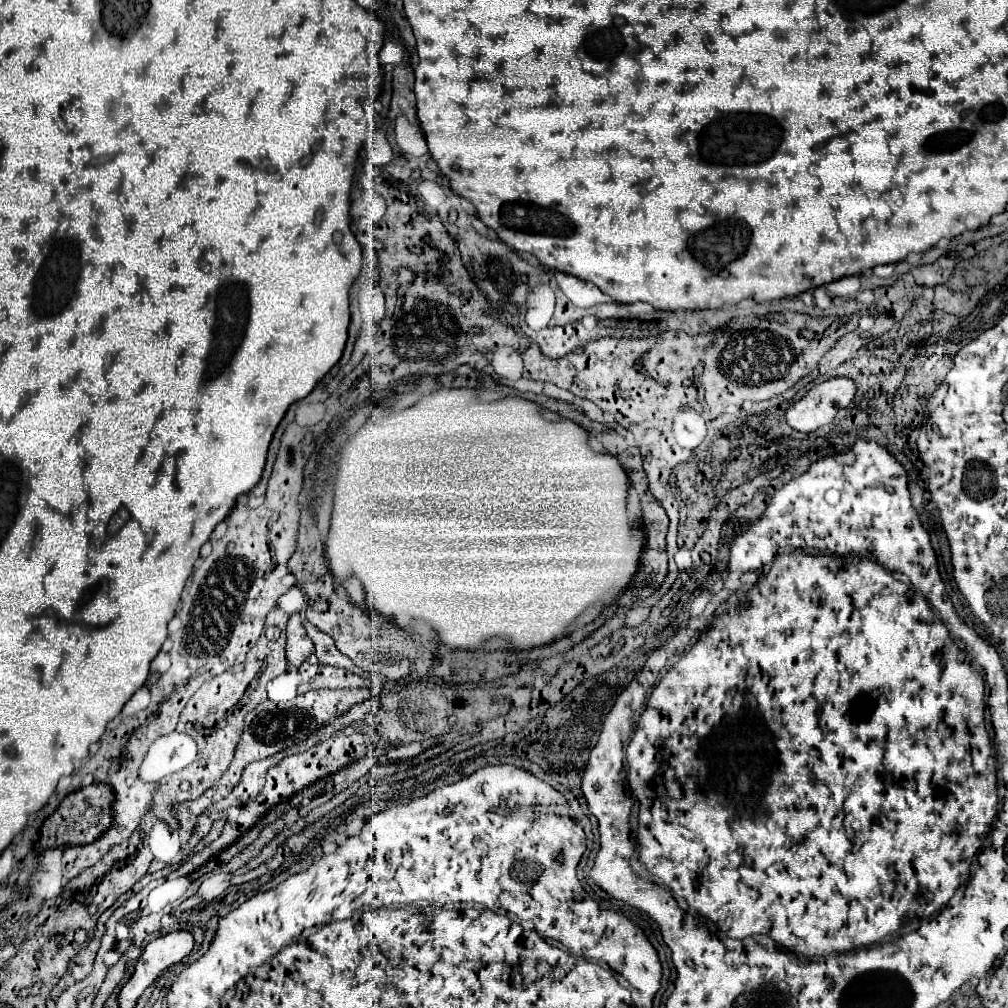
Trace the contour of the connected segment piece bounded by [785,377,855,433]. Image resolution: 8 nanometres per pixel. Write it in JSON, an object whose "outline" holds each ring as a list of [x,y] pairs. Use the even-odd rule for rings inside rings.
{"outline":[[[845,377],[823,381],[809,389],[803,399],[787,407],[787,423],[803,433],[815,431],[833,421],[835,413],[847,407],[855,397],[855,383]]]}

